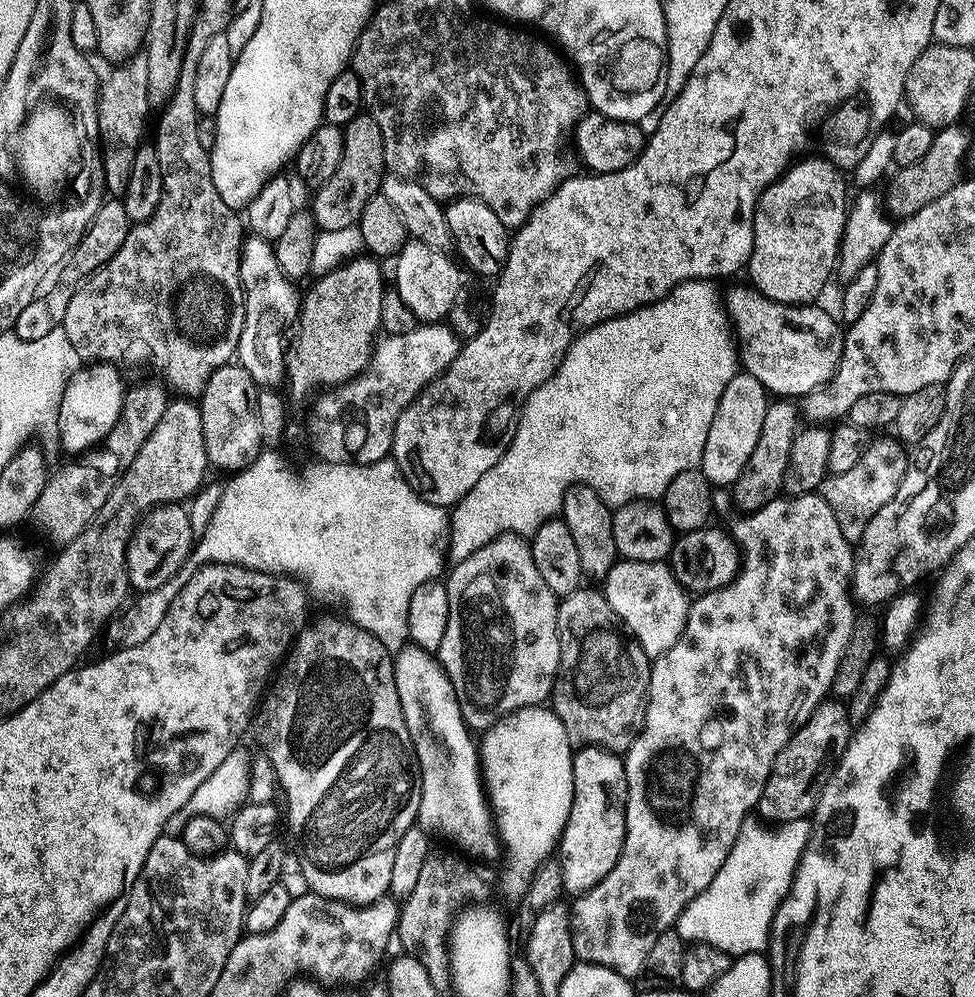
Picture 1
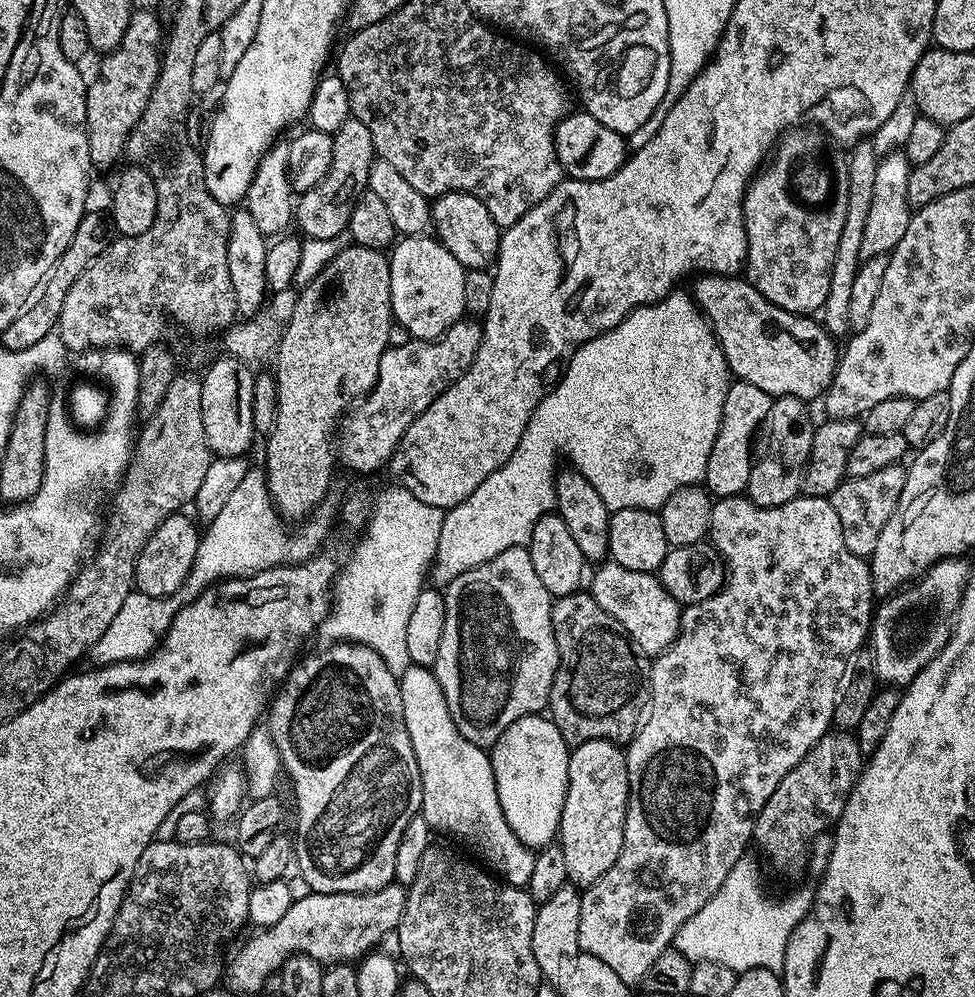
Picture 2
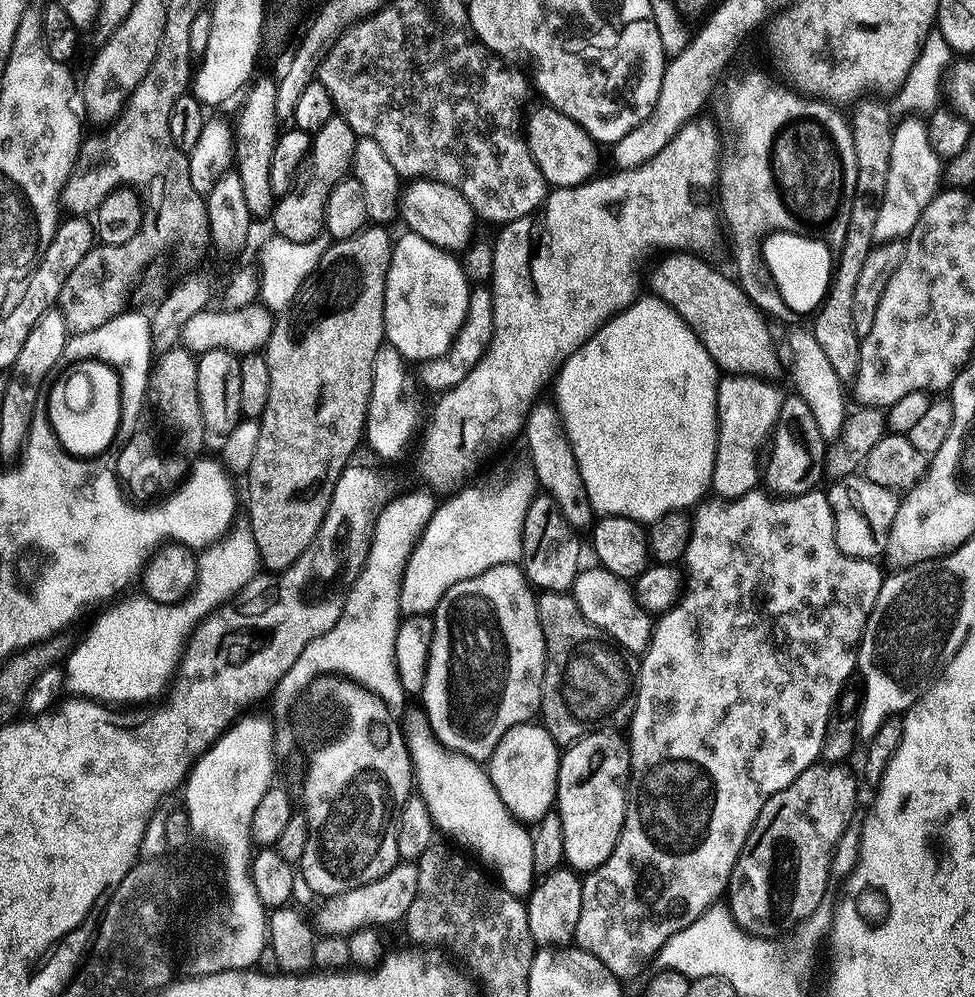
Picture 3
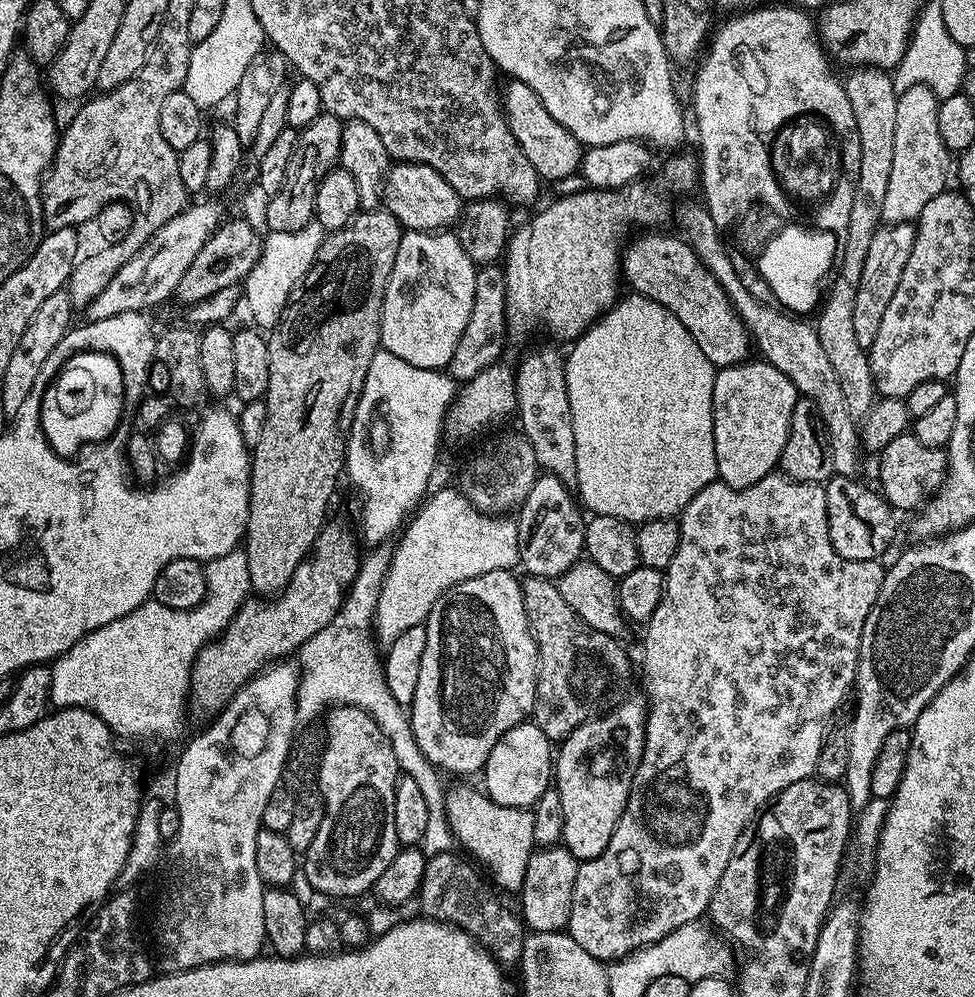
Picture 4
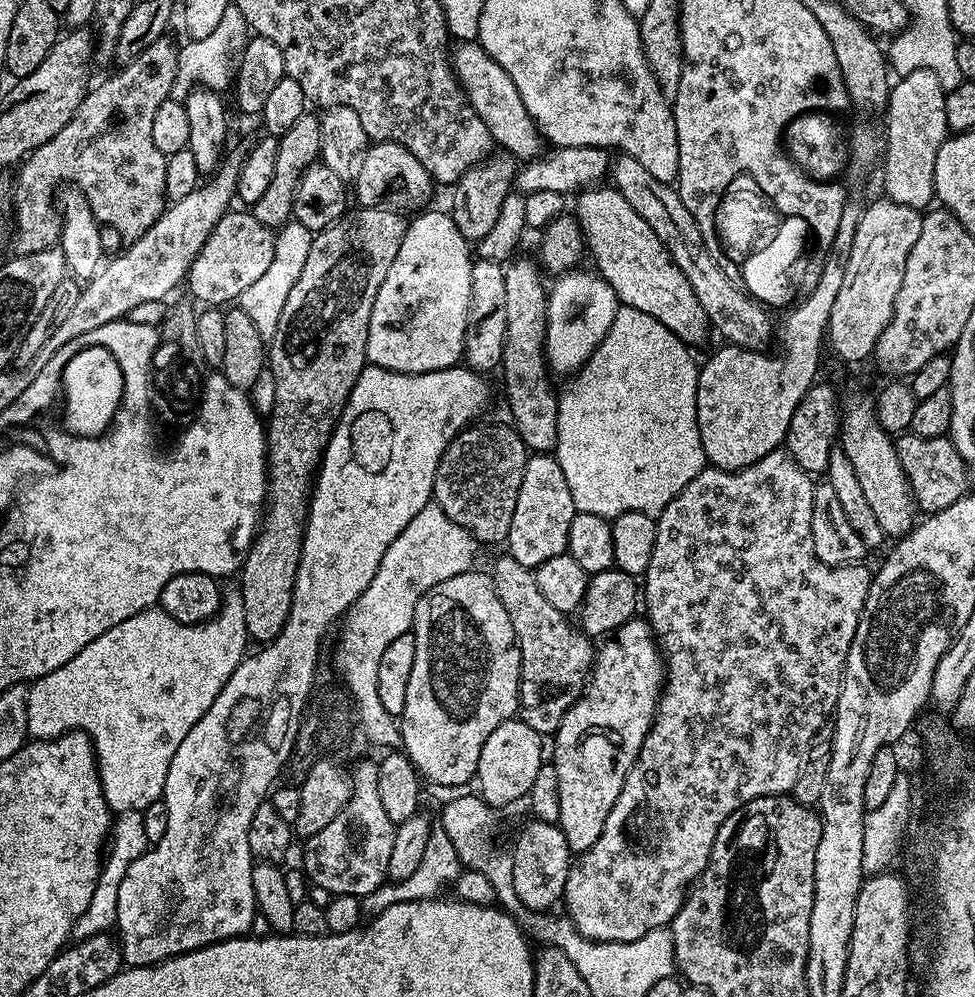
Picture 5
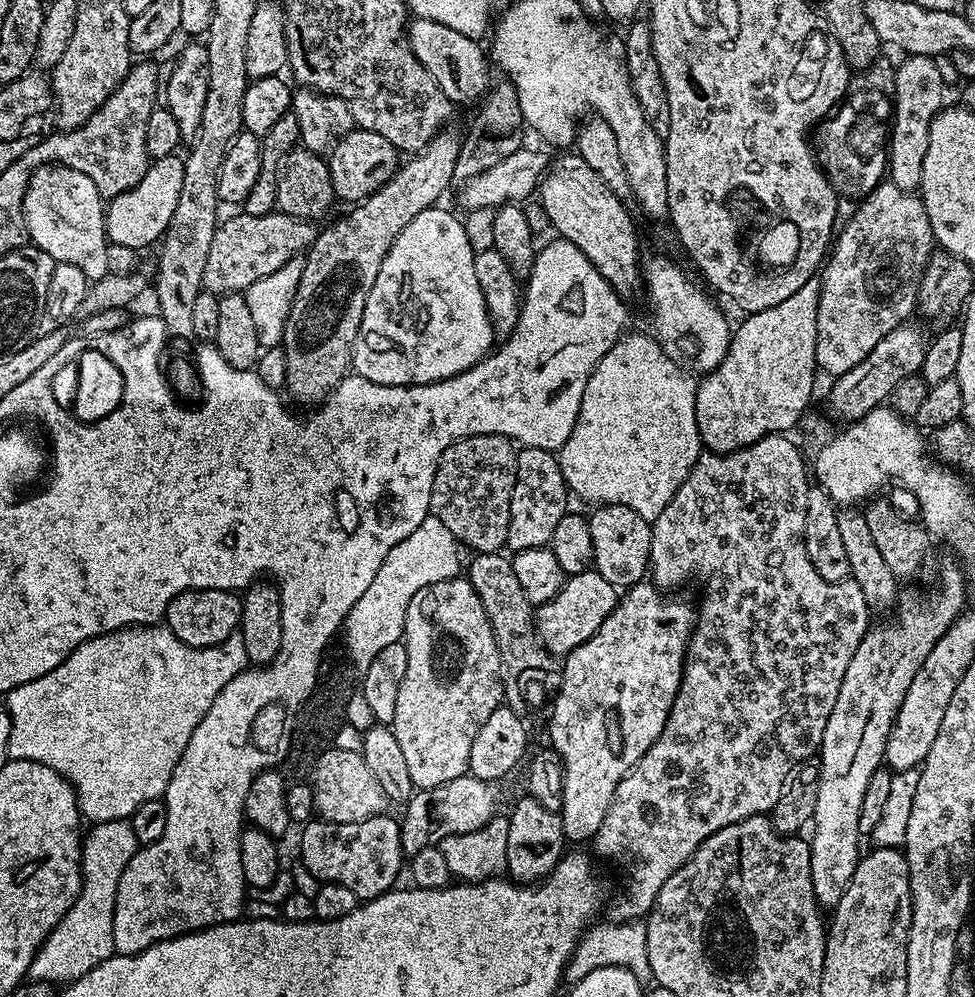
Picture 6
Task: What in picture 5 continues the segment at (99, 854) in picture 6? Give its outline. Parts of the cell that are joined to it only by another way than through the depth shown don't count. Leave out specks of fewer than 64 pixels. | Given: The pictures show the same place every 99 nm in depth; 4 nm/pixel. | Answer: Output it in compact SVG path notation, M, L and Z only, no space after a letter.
M134 809L117 813L113 819L108 840L108 849L104 863L101 865L99 880L95 886L94 897L90 900L90 906L82 913L73 928L73 935L77 939L96 936L100 932L109 931L116 923L118 906L118 889L126 876L126 871L131 863L137 861L149 848L146 838L146 826L143 811Z

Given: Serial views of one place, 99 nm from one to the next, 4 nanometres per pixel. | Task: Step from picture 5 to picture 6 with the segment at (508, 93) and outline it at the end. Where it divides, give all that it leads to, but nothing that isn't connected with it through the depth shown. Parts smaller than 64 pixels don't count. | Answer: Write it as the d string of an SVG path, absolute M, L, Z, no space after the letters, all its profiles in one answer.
M419 18L413 19L407 25L406 35L414 58L418 58L418 62L422 62L422 66L434 78L434 82L438 82L442 94L446 94L446 98L452 101L453 105L460 106L463 100L472 100L475 96L484 98L488 95L490 89L488 64L490 68L490 60L489 57L488 60L484 57L484 52L480 49L480 46L482 46L480 40L466 38L466 34L458 34L458 30L450 30L450 26L442 26L442 22L421 20Z

